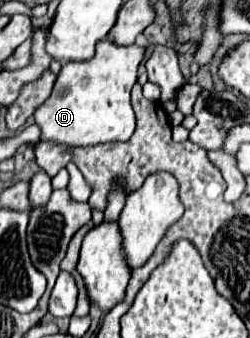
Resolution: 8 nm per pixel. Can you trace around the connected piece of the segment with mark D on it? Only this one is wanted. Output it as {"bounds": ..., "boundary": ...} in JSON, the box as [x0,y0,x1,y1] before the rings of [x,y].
{"bounds":[34,40,144,146],"boundary":[[[106,40],[98,46],[98,54],[94,54],[90,62],[64,64],[50,98],[34,112],[34,120],[42,130],[40,140],[64,146],[92,146],[128,140],[136,128],[130,90],[136,84],[136,70],[142,58],[144,48],[136,44],[116,46]]]}

